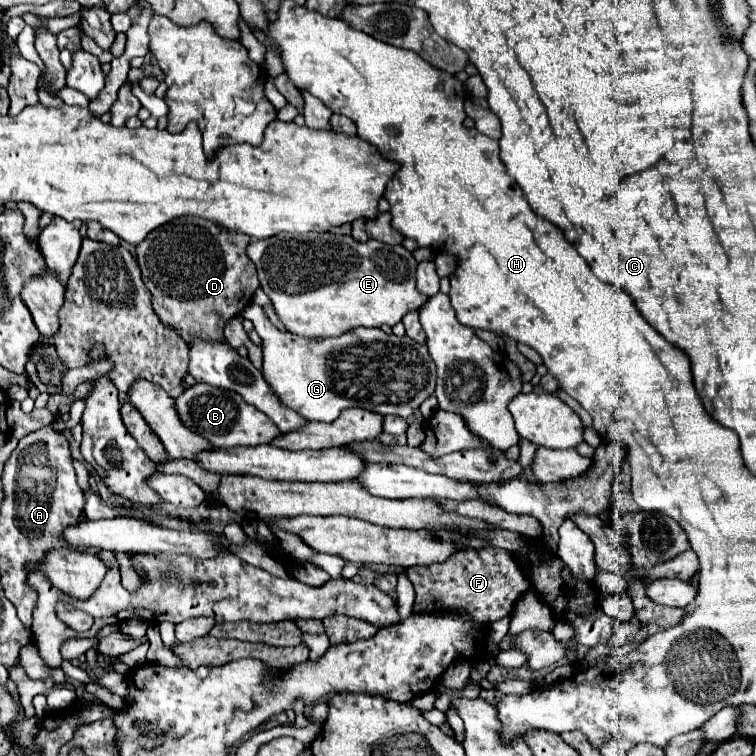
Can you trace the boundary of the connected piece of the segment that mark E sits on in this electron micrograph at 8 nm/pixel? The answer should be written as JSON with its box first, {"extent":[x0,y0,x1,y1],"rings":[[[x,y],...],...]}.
{"extent":[248,233,428,337],"rings":[[[278,233],[264,241],[252,241],[248,245],[248,257],[254,261],[260,287],[270,297],[280,321],[290,333],[302,337],[336,337],[356,327],[394,327],[406,313],[422,309],[428,301],[428,297],[416,289],[416,259],[402,245],[388,247],[374,239],[358,243],[350,235],[332,233],[310,233],[310,239],[302,243],[288,233]]]}

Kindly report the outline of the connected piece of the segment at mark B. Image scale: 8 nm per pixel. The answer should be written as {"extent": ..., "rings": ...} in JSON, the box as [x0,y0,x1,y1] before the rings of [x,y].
{"extent":[176,383,280,447],"rings":[[[200,383],[188,387],[180,399],[176,399],[176,411],[190,431],[208,439],[214,447],[270,445],[276,437],[280,437],[280,429],[262,411],[248,405],[234,391],[224,391],[212,385]]]}

